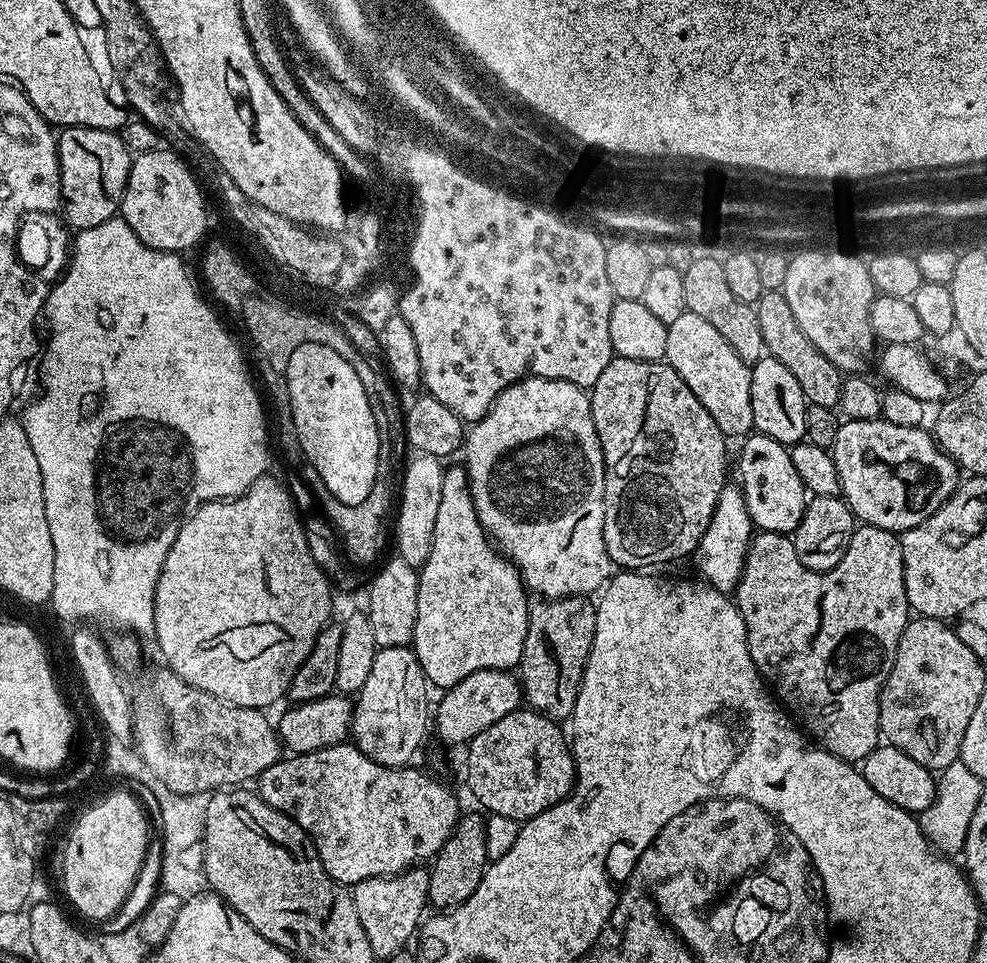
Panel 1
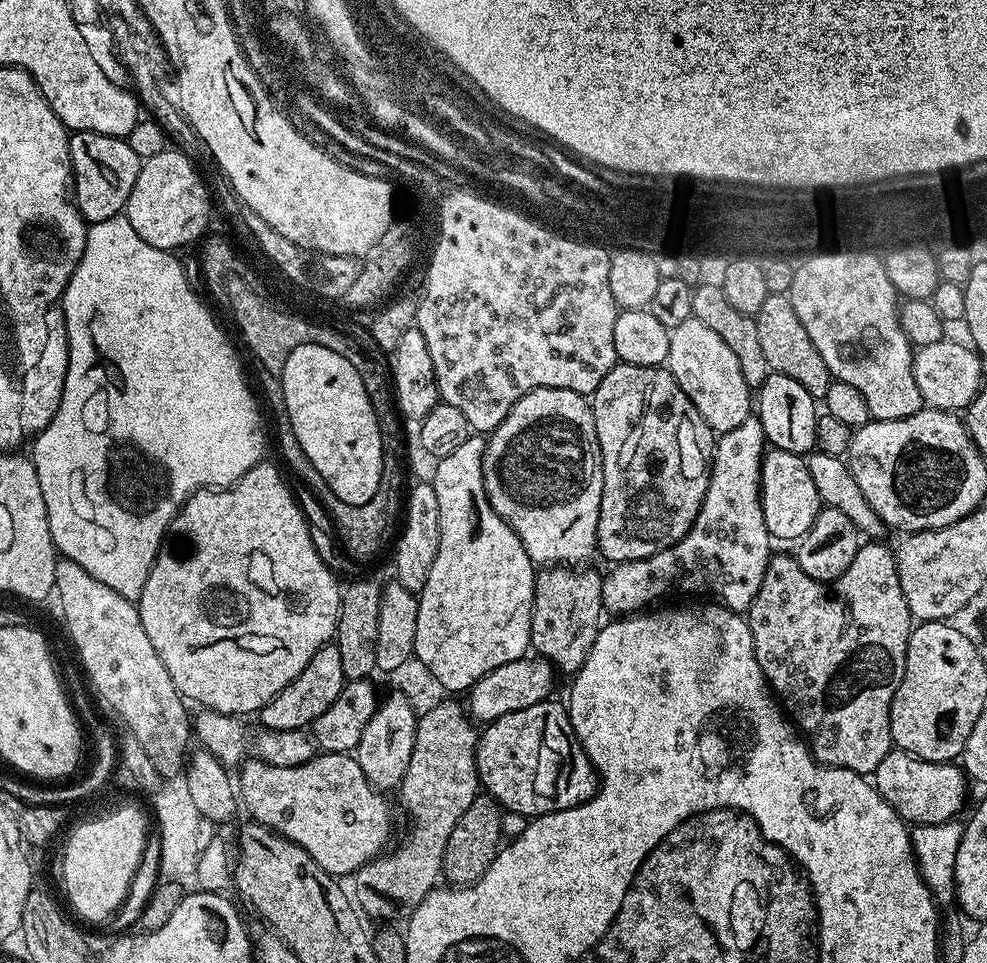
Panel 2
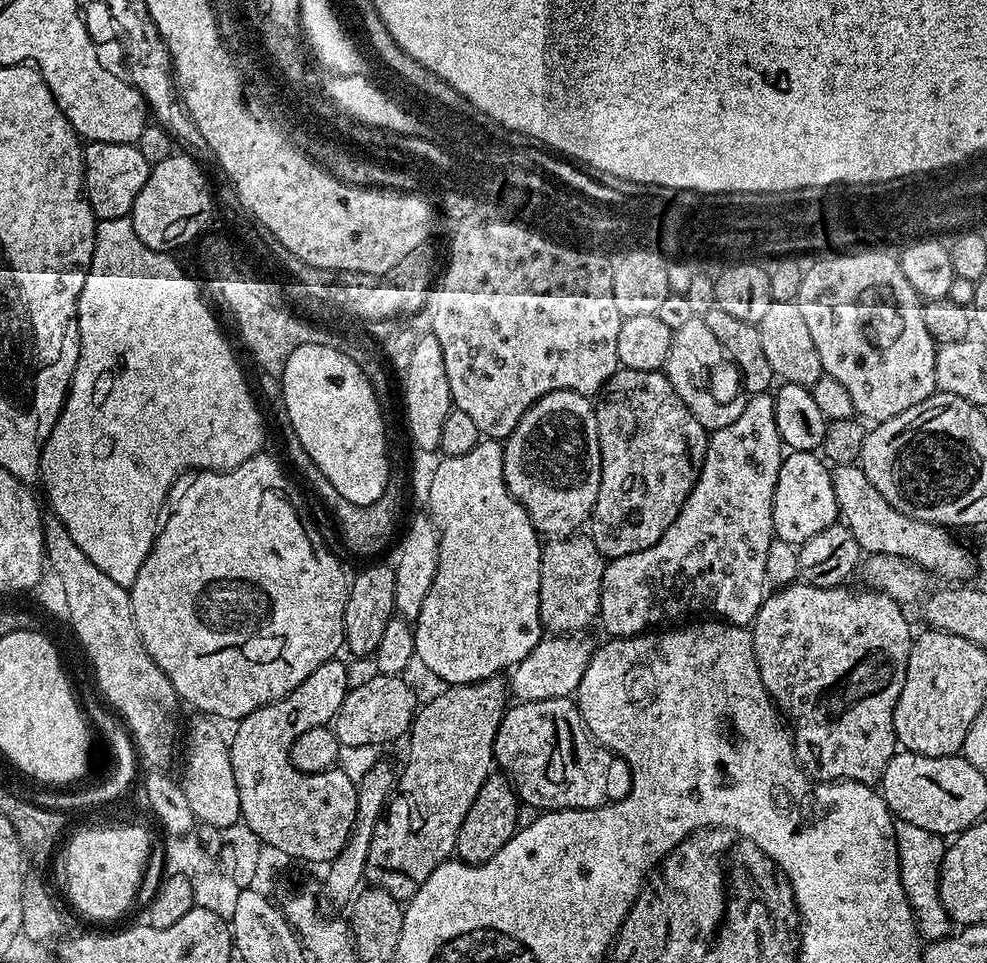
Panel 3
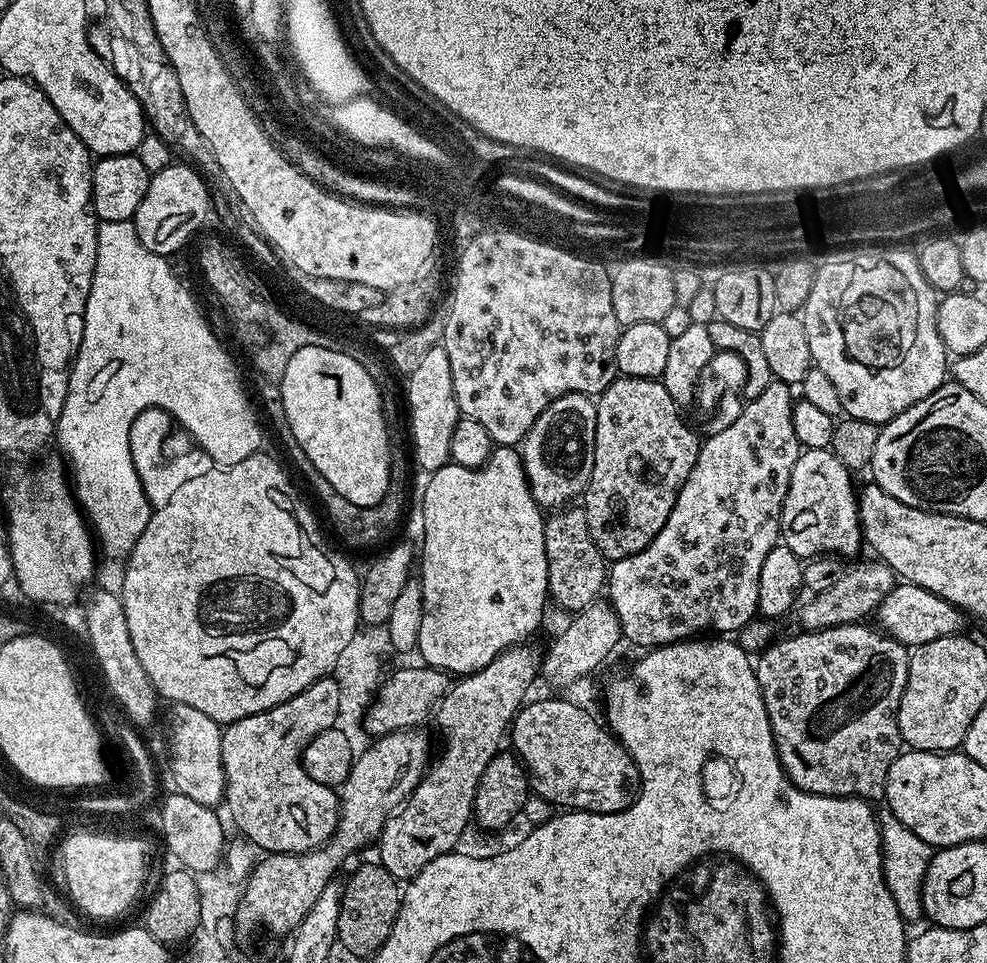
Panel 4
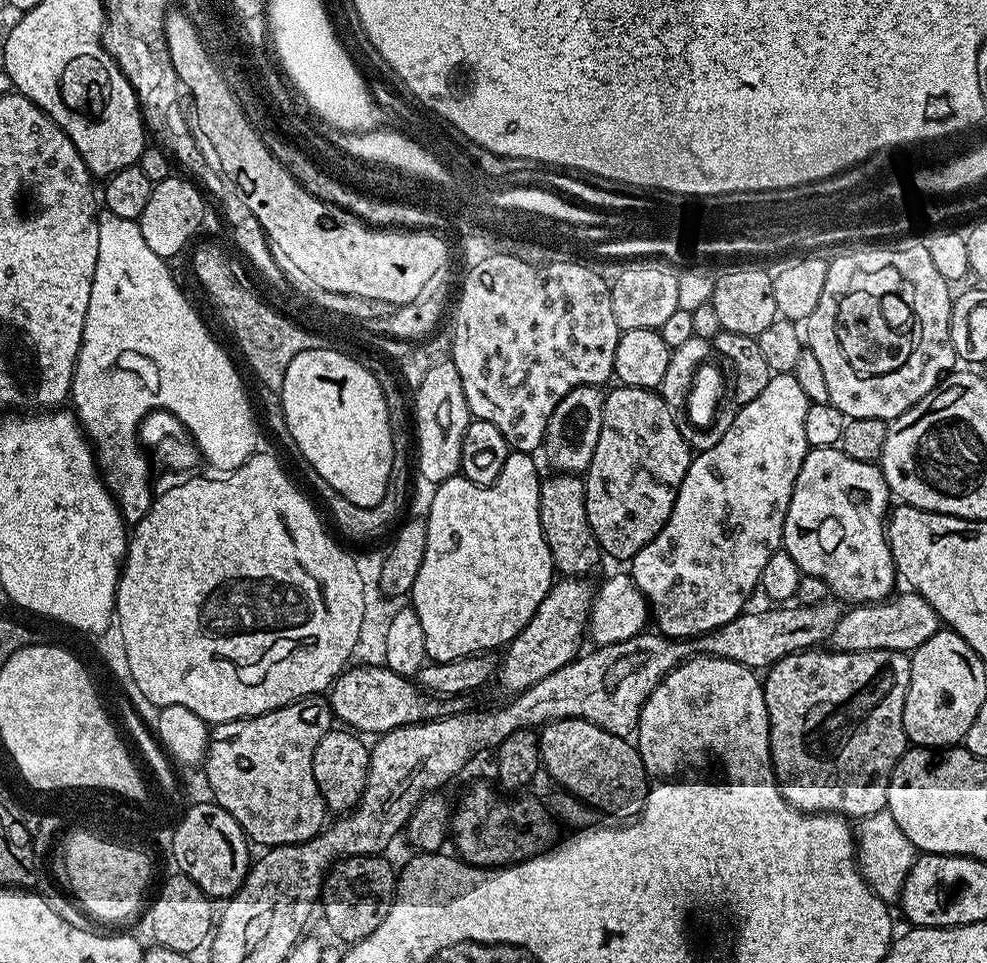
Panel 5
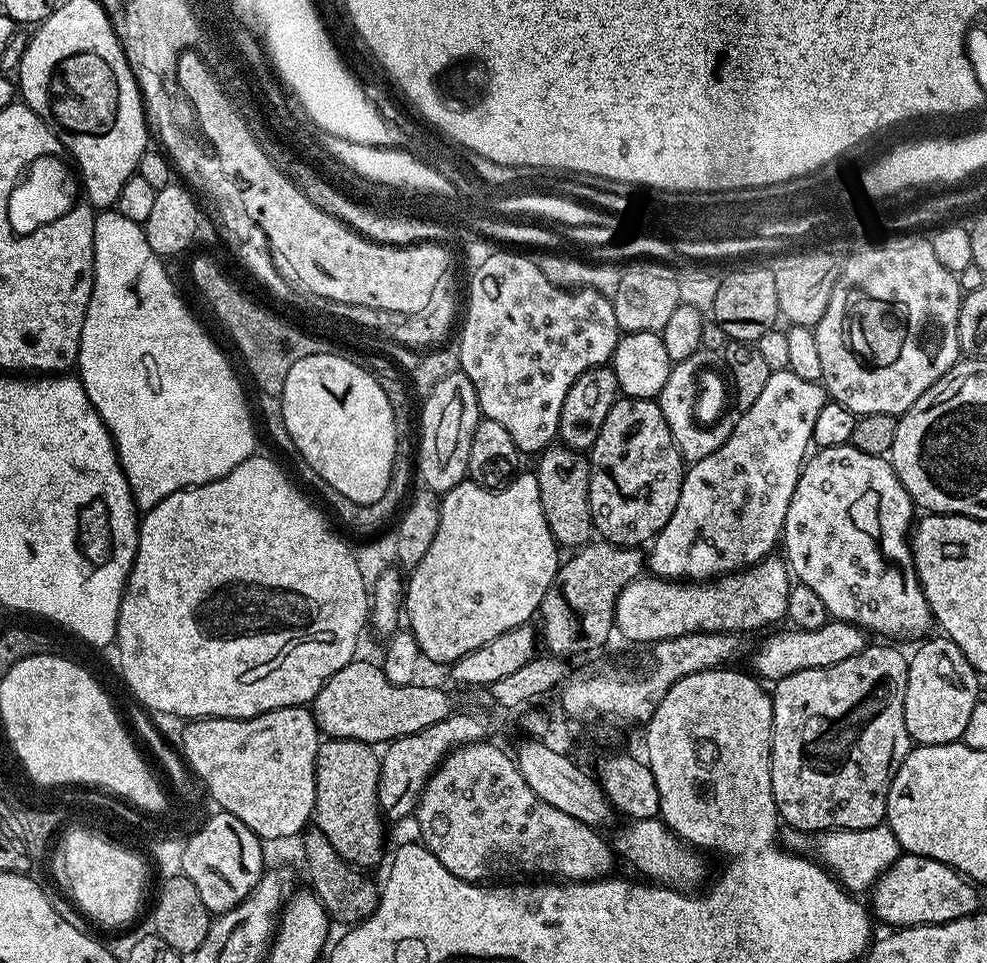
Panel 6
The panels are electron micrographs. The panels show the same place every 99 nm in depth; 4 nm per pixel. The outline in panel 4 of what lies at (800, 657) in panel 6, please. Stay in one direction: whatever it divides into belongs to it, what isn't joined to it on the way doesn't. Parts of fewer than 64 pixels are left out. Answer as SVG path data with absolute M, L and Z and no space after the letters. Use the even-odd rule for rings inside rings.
M900 582L890 590L890 594L886 594L886 598L882 598L874 613L874 620L886 635L893 636L899 644L911 650L938 638L961 635L965 631L966 616L953 604L946 602L946 598L930 594L930 590L922 586Z

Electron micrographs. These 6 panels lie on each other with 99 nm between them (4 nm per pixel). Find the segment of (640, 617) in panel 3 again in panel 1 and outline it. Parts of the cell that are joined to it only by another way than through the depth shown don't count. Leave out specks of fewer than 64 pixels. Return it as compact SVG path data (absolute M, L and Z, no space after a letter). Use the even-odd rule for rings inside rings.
M725 483L718 494L718 502L706 530L694 551L696 568L701 577L712 587L725 594L735 593L740 587L740 577L744 575L744 564L748 561L748 550L752 547L754 525L748 513L743 487Z

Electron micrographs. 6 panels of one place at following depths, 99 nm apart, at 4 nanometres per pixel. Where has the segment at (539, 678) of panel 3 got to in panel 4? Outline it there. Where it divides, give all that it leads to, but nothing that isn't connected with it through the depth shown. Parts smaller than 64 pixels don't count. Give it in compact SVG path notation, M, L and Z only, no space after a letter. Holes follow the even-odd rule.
M597 602L583 608L569 620L572 621L557 634L556 641L549 646L548 652L546 648L542 660L542 680L556 688L564 688L567 684L590 675L615 650L616 643L621 643L622 640L616 612L607 602Z

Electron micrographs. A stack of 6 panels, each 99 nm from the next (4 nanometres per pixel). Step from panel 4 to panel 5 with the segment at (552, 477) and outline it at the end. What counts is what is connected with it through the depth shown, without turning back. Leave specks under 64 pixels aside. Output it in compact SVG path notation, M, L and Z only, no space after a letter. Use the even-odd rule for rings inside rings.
M583 384L580 388L570 390L554 410L546 426L542 445L542 456L553 464L557 473L587 473L594 458L594 446L598 446L598 434L602 430L602 410L605 393L599 387Z

